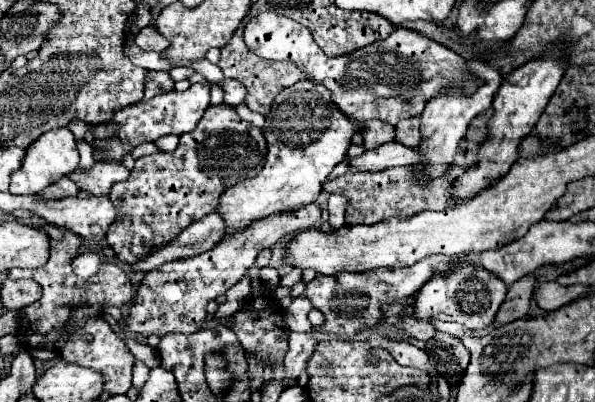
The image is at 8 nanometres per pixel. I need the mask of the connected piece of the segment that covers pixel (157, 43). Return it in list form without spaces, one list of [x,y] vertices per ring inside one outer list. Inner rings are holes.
[[[143,27],[137,35],[135,35],[135,43],[143,49],[143,51],[159,51],[163,53],[169,47],[169,39],[165,39],[157,29],[153,27]]]

